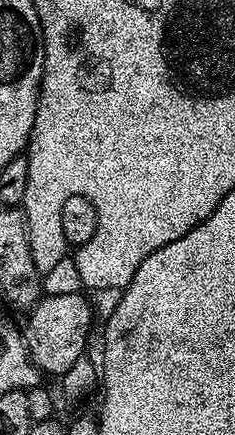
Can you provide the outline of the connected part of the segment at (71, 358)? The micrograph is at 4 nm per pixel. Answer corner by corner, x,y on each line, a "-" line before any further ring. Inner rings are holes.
84,293
48,294
28,311
23,337
29,358
38,370
46,375
62,376
86,353
85,341
89,338
89,325
94,324
95,317
90,299

